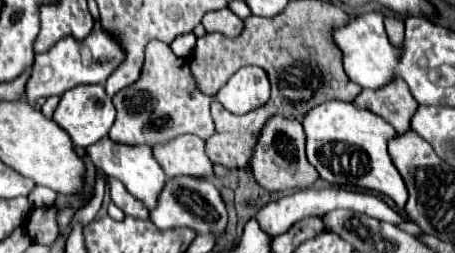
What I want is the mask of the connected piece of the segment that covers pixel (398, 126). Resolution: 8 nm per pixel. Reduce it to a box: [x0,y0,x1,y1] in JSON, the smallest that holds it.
[355,81,419,133]

